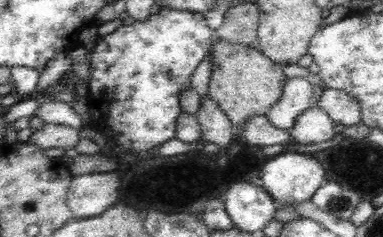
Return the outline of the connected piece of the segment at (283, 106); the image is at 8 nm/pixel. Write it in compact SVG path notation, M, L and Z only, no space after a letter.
M295 76L286 80L281 98L271 106L266 117L277 128L288 130L295 124L295 118L301 116L303 111L312 106L312 98L315 96L315 80Z

